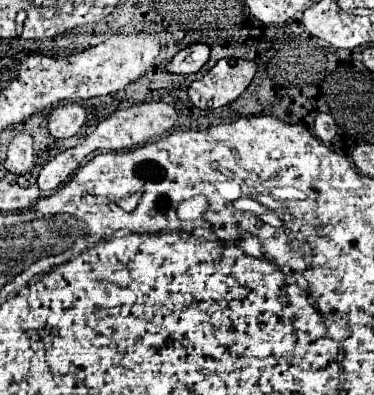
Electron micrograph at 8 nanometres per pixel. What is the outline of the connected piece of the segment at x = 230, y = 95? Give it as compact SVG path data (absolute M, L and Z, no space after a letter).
M222 58L210 72L204 74L204 78L190 84L188 96L192 104L202 110L226 106L250 86L255 73L254 60Z

